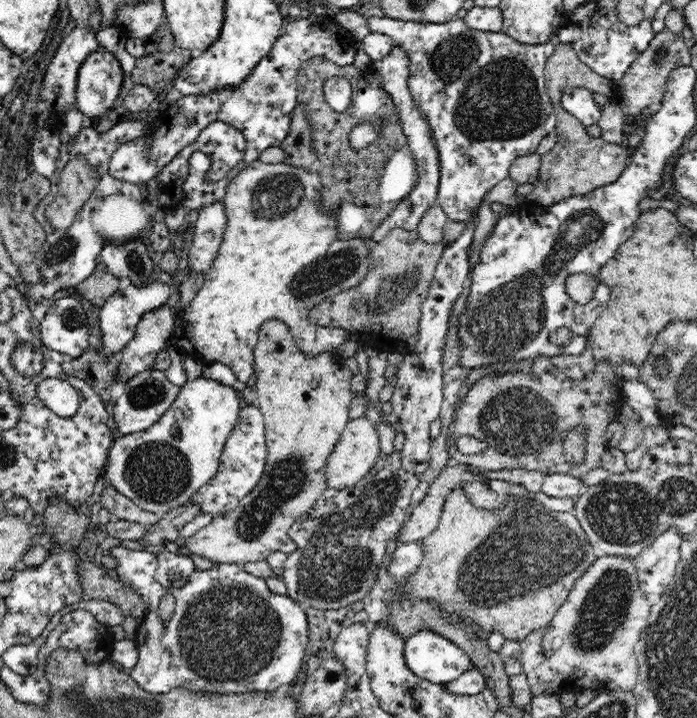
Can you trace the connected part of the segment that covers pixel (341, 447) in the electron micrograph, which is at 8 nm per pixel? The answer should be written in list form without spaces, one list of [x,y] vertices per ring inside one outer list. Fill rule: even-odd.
[[[366,417],[349,420],[326,462],[324,468],[326,485],[334,489],[354,486],[376,464],[378,456],[380,456],[380,438],[372,421]]]

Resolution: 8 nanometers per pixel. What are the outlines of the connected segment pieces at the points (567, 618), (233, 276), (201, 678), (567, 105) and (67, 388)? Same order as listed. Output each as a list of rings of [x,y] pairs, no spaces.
[[[596,557],[569,590],[548,626],[533,630],[519,641],[523,673],[534,697],[585,689],[633,692],[638,682],[635,644],[640,642],[651,613],[637,574],[633,558]]]
[[[254,160],[228,182],[222,198],[227,224],[218,257],[212,262],[200,291],[186,309],[174,318],[170,345],[204,363],[222,363],[231,368],[240,382],[253,374],[254,350],[259,328],[266,320],[281,320],[294,335],[296,345],[307,356],[333,354],[340,344],[355,338],[346,329],[317,326],[309,320],[309,312],[322,300],[358,287],[370,268],[372,242],[369,239],[341,240],[337,229],[337,213],[323,212],[320,199],[322,181],[317,166],[312,169],[294,167],[284,162],[266,164]]]
[[[116,545],[109,554],[117,560],[119,580],[134,587],[146,601],[141,631],[136,632],[134,639],[138,660],[128,672],[142,690],[152,694],[166,694],[178,687],[194,692],[222,694],[244,694],[252,690],[274,692],[298,676],[309,642],[305,608],[288,595],[270,592],[265,579],[246,572],[239,564],[216,563],[210,569],[194,569],[184,586],[166,590],[175,596],[176,606],[173,615],[167,621],[162,621],[158,615],[160,583],[155,579],[156,551],[145,551],[140,547],[133,550]]]
[[[584,87],[570,88],[562,93],[561,106],[584,126],[592,126],[599,121],[600,108],[592,96],[592,91]]]
[[[45,378],[37,386],[37,395],[52,412],[60,417],[74,417],[79,409],[79,393],[70,380]]]

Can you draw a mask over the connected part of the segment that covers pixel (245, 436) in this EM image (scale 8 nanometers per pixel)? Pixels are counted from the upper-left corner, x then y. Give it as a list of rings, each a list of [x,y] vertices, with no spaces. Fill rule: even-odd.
[[[248,404],[239,412],[234,430],[228,434],[224,444],[218,472],[198,492],[192,494],[190,504],[198,504],[202,513],[214,516],[222,515],[236,509],[242,498],[250,492],[260,477],[264,474],[266,466],[266,437],[264,436],[263,413],[256,404]]]

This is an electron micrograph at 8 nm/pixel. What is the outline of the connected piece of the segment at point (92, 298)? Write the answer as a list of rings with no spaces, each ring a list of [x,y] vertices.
[[[98,263],[93,274],[77,285],[80,293],[90,305],[102,306],[108,298],[118,292],[120,279],[112,275],[106,263]]]

